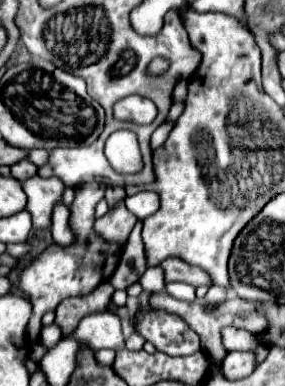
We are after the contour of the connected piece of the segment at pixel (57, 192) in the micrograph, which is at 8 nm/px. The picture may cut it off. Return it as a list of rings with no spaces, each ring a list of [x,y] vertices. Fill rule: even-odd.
[[[39,175],[27,179],[23,183],[23,191],[27,193],[27,211],[33,217],[33,229],[43,231],[51,229],[51,213],[53,207],[63,199],[65,185],[57,177],[43,179]]]

